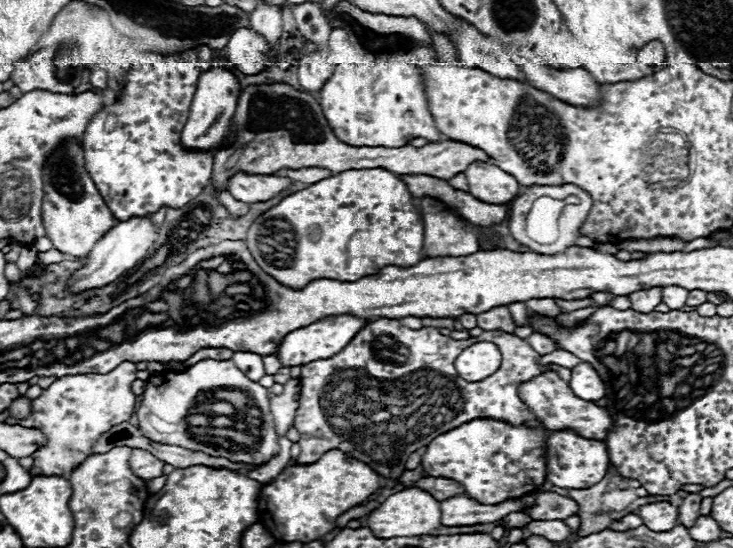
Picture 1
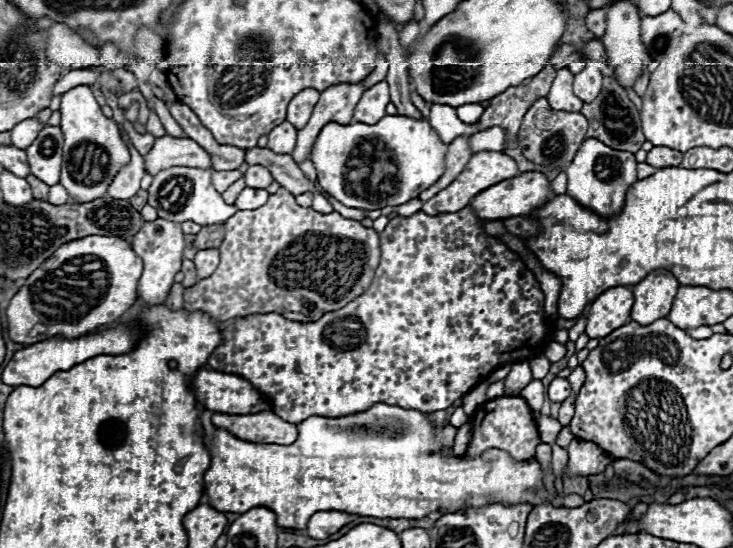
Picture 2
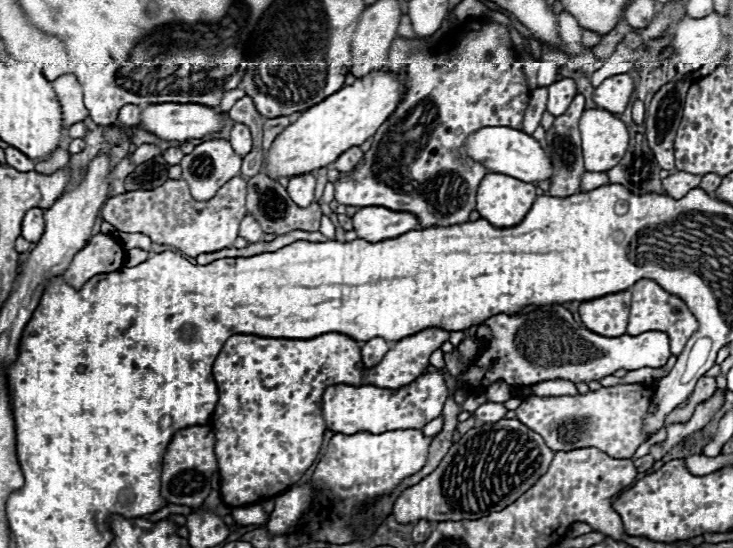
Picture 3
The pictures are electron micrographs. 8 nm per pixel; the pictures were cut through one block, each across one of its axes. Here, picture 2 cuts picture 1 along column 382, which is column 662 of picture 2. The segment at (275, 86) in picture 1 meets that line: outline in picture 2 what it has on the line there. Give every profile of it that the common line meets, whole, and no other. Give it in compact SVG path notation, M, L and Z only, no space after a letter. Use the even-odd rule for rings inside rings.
M654 146L648 152L648 160L646 160L646 164L654 168L672 168L672 166L680 166L680 162L682 162L682 152L664 146Z

